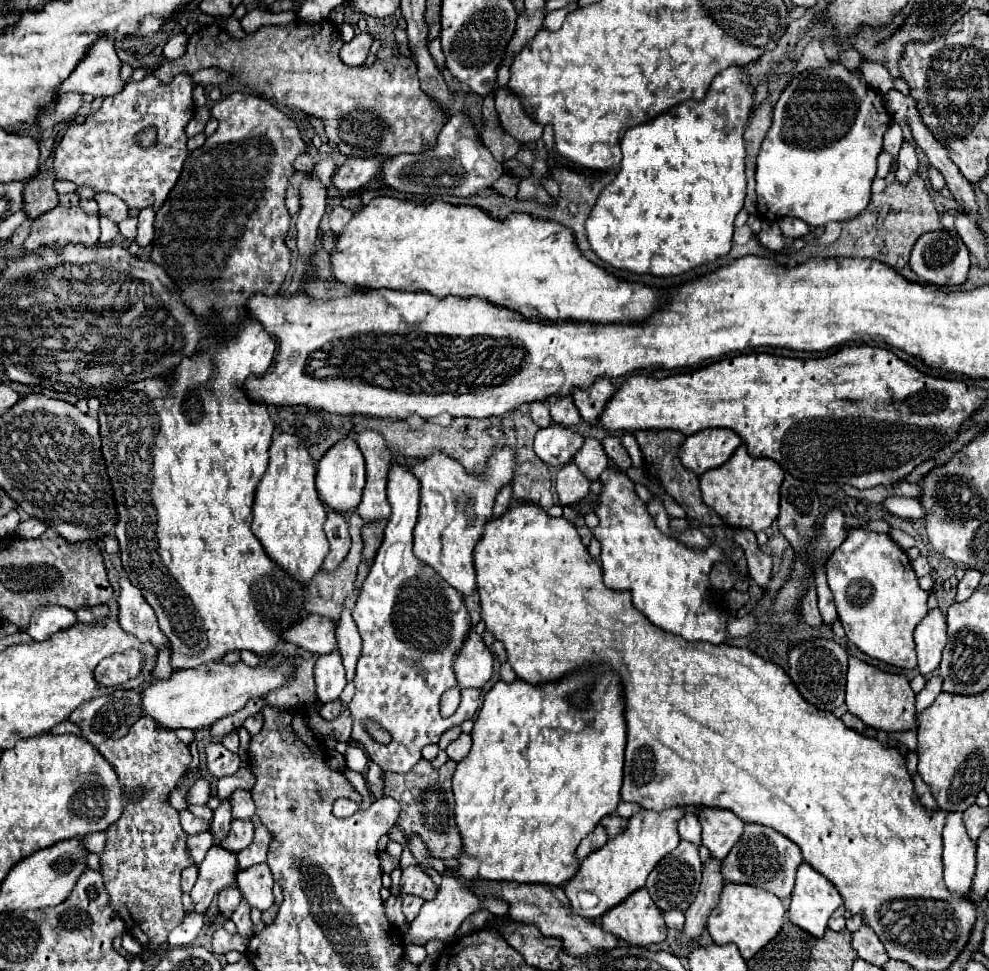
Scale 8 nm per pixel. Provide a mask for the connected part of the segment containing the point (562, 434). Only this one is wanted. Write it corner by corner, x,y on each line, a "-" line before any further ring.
563,426
541,428
535,436
535,454
547,466
563,466
571,462
581,446
583,446
583,436

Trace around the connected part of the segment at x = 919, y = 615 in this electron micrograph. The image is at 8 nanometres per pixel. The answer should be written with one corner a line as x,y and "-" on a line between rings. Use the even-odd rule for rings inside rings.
849,528
845,542
829,556
825,572
847,638
871,658
899,668
915,668
913,632
927,616
929,594
919,586
905,550
887,534

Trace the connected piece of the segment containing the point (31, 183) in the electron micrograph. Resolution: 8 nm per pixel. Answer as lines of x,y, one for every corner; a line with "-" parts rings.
41,170
37,176
25,182
23,200
29,218
39,218
41,214
53,210
59,204
59,196
53,188
53,182
55,176
49,170

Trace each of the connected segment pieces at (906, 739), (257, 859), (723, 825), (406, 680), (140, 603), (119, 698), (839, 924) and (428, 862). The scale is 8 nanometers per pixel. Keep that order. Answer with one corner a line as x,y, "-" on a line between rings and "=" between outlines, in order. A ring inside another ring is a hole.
899,732
899,734
891,734
891,738
903,742
911,752
917,750
917,732
903,732
903,734
=
255,818
253,824
255,824
255,838
253,838
251,846
247,846
245,850
241,850
237,854
239,868
261,864
267,858
267,848
269,848
269,842
271,842
271,834
263,828
263,824
257,818
=
703,808
699,812
699,822
703,828
703,846
719,860
727,858
731,848
741,840
745,828
745,822
725,808
=
393,462
387,476
387,500
391,504
391,518
385,528
385,540
375,556
375,562
371,566
369,576
363,582
361,594
357,598
357,604
353,606
353,620
359,628
359,634
363,638
363,650
357,662
355,672
355,696
349,702
349,710
353,716
353,732
351,738
359,744
363,744
369,758
379,764
387,772
409,772
419,760
421,750
427,744
437,744
441,734
449,730
451,726
459,726
463,720
473,718
481,690
479,688
463,688
461,690
461,704
457,712
449,718
443,718
439,714
439,698
443,692
457,686
457,680
451,670
451,660
461,648
469,626
469,612
463,606
463,596
453,590
449,584
439,580
439,574
435,574
429,566
413,554
413,528
417,524
417,510
419,510
419,480
411,476
407,464
-
375,720
379,726
383,726
391,734
389,744
379,744
369,732
367,722
=
121,578
119,624
127,634
133,634
141,642
151,642
157,648
157,652
169,648
169,640
159,630
153,608
145,602
139,588
135,588
127,578
=
117,688
107,696
97,696
71,712
69,720
79,724
83,730
83,738
93,746
99,746
103,740
125,736
139,720
143,712
139,712
139,690
123,690
=
839,906
835,914
829,918
829,928
831,930
843,930
845,928
845,906
=
409,836
405,844
411,848
411,854
413,854
413,858
417,860
417,866
421,866
421,868
433,868
433,870
437,870
441,876
449,872
447,864
445,864
441,858
433,858
431,852
427,850
427,846
423,844
423,840
421,840
419,836

